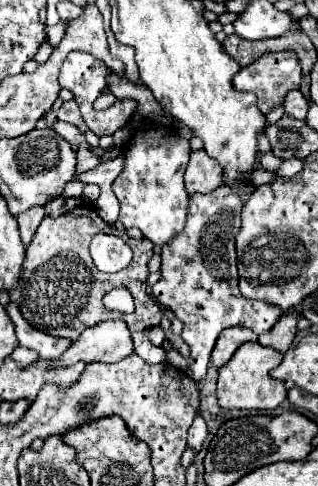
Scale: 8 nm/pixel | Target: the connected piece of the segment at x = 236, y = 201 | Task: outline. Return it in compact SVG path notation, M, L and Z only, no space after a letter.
M229 184L211 194L193 194L189 198L185 228L173 236L161 252L163 278L153 286L153 296L183 322L181 338L191 348L189 376L195 382L205 378L211 350L223 328L247 326L255 334L263 334L283 316L279 306L263 300L247 300L237 288L235 236L241 228L241 208L241 194Z

